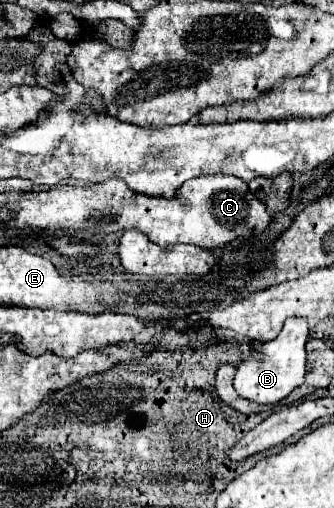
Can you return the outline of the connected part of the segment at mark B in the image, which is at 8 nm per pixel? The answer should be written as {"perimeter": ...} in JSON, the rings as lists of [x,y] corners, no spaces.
{"perimeter":[[[293,317],[287,319],[281,333],[267,341],[267,343],[251,343],[261,353],[261,359],[245,357],[243,363],[237,367],[235,375],[235,391],[255,403],[277,403],[285,399],[295,387],[299,387],[305,381],[305,343],[309,335],[307,319]]]}

